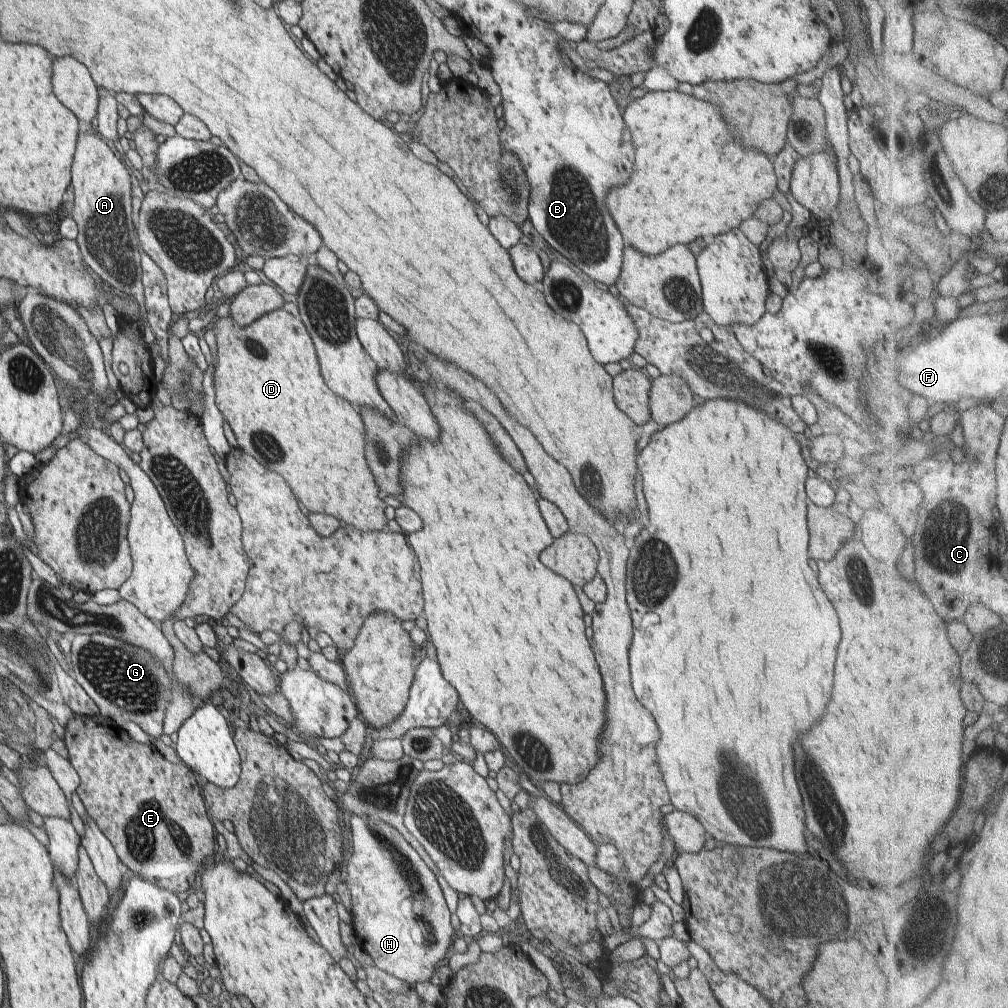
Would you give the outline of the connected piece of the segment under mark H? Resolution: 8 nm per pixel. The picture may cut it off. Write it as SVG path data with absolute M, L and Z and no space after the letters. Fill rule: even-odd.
M349 813L350 832L352 832L352 838L350 839L352 846L352 854L348 860L348 878L346 879L346 885L350 890L351 896L351 914L352 914L352 928L354 928L354 934L356 934L356 943L361 946L364 952L372 958L374 965L380 968L384 973L397 977L399 980L414 986L420 982L430 981L434 974L436 974L436 964L442 961L446 956L446 951L452 944L454 937L457 935L451 925L451 913L449 912L448 906L444 899L444 894L438 883L438 878L434 875L434 872L426 866L426 862L420 858L420 854L408 844L404 836L377 817L370 817L367 815L358 816L358 814Z

